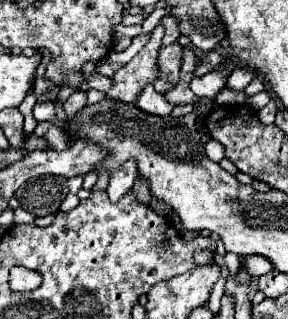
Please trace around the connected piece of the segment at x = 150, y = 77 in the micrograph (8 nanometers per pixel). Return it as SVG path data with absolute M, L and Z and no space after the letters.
M157 26L151 32L149 42L143 46L143 50L113 76L113 92L109 92L109 98L135 102L139 92L145 88L145 84L153 82L157 78L157 50L161 46L165 30Z

